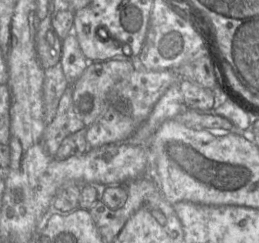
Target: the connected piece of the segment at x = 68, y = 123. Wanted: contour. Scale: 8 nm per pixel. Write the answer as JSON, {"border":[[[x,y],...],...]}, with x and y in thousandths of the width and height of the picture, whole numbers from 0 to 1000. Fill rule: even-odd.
{"border":[[[278,354],[243,383],[216,473],[174,523],[166,572],[174,617],[193,642],[212,642],[239,580],[266,556],[336,527],[286,453]]]}

